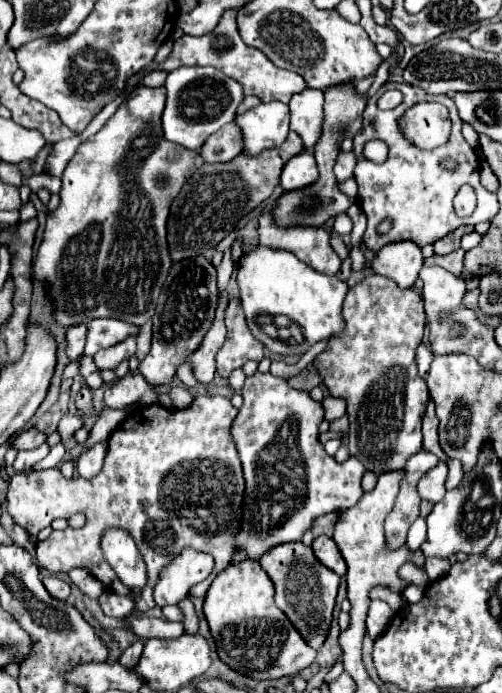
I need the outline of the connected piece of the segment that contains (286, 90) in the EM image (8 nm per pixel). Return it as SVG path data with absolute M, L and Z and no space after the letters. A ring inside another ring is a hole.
M227 10L227 12L223 12L223 16L213 32L197 37L185 34L179 40L175 40L173 50L165 62L151 62L143 70L139 70L139 74L151 74L155 70L173 72L181 66L213 66L213 68L221 70L223 74L227 74L229 78L233 78L235 82L243 84L243 92L247 96L257 96L263 104L267 104L271 100L279 100L283 104L289 104L293 94L305 90L305 82L295 72L273 66L273 62L263 52L249 48L237 32L235 16L237 16L237 10Z

